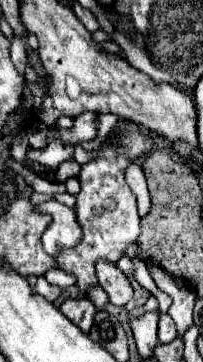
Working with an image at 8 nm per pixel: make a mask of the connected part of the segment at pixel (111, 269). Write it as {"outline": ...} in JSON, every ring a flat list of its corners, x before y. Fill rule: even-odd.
{"outline":[[98,260,96,264,96,276,100,286,106,290,110,304,114,306,124,306,132,298,132,284,130,280,118,270,116,264,108,260]]}

